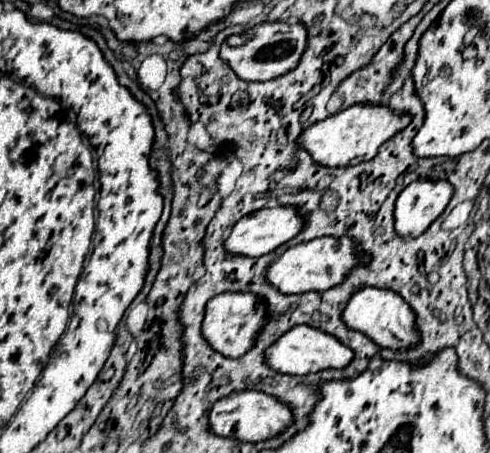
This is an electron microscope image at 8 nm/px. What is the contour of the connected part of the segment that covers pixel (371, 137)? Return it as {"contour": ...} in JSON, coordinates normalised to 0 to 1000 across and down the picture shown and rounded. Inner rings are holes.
{"contour":[[[741,227],[741,232],[720,232],[712,241],[700,241],[663,267],[639,272],[614,302],[606,307],[610,325],[622,325],[635,347],[663,369],[704,369],[704,364],[729,364],[741,355],[757,355],[773,325],[806,302],[814,289],[822,289],[839,272],[835,249],[806,249],[802,241],[786,232],[765,232],[765,227]]]}

